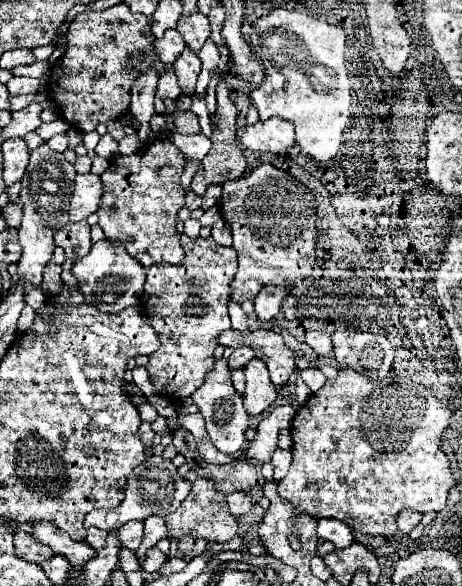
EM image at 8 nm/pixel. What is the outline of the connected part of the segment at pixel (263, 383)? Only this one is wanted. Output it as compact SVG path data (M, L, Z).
M254 358L244 366L246 372L246 392L244 392L244 408L250 416L264 412L278 396L274 384L270 382L268 368L262 360Z

